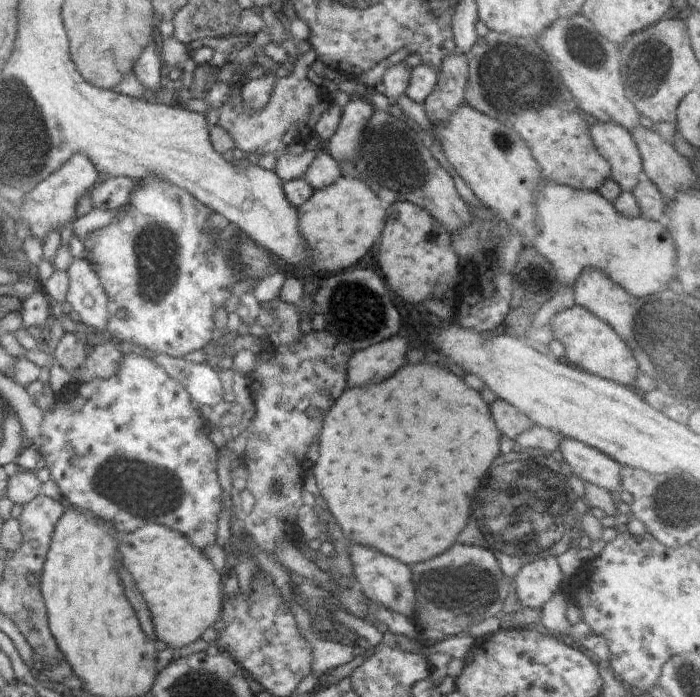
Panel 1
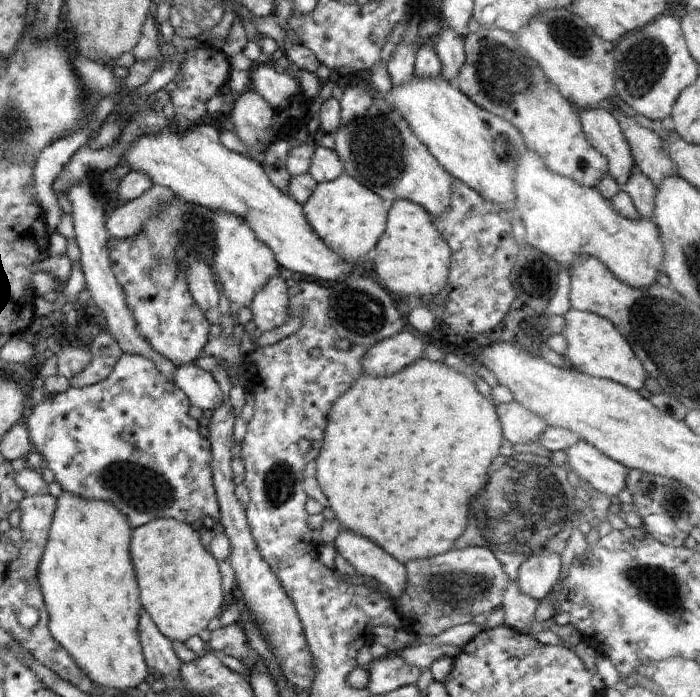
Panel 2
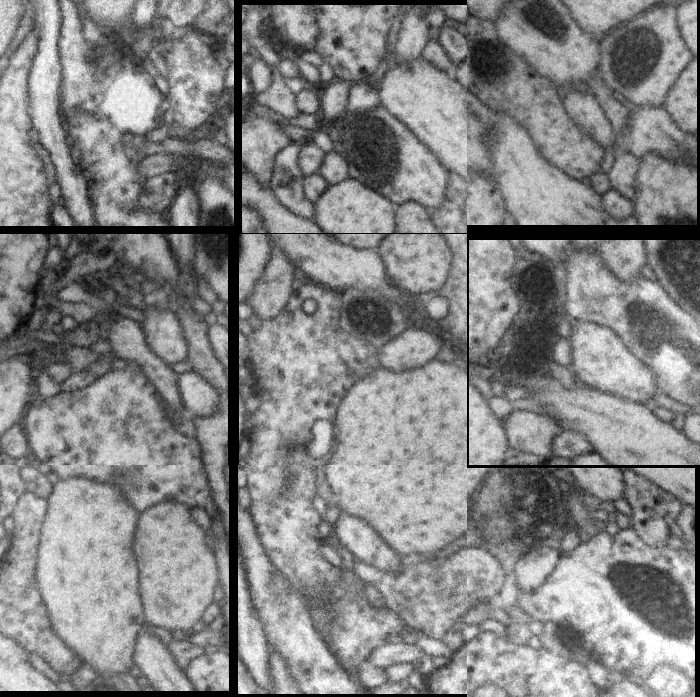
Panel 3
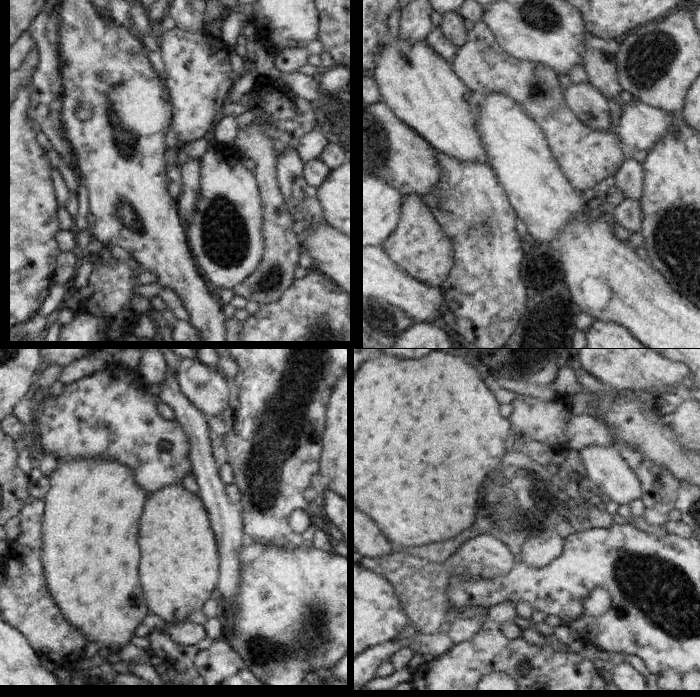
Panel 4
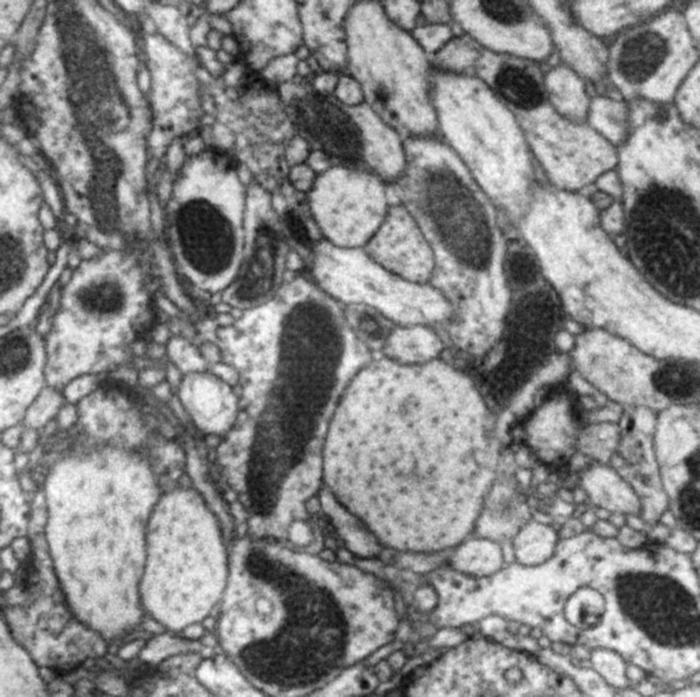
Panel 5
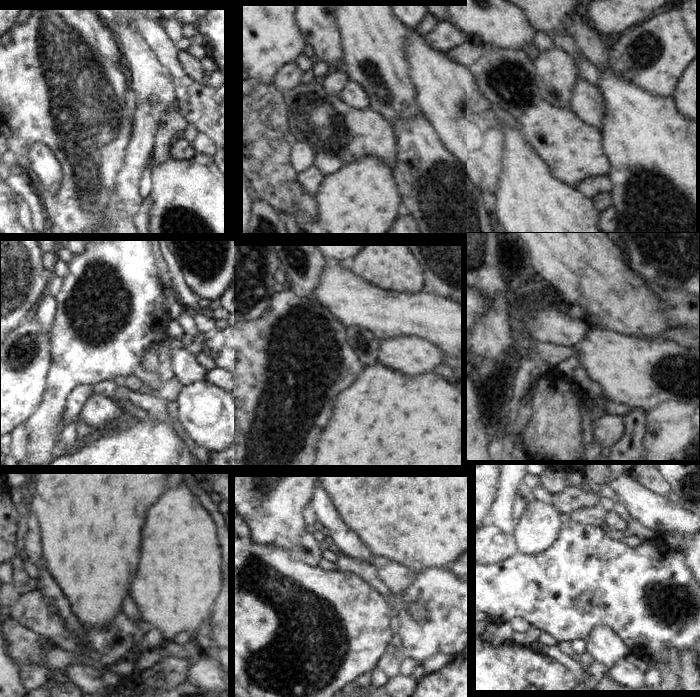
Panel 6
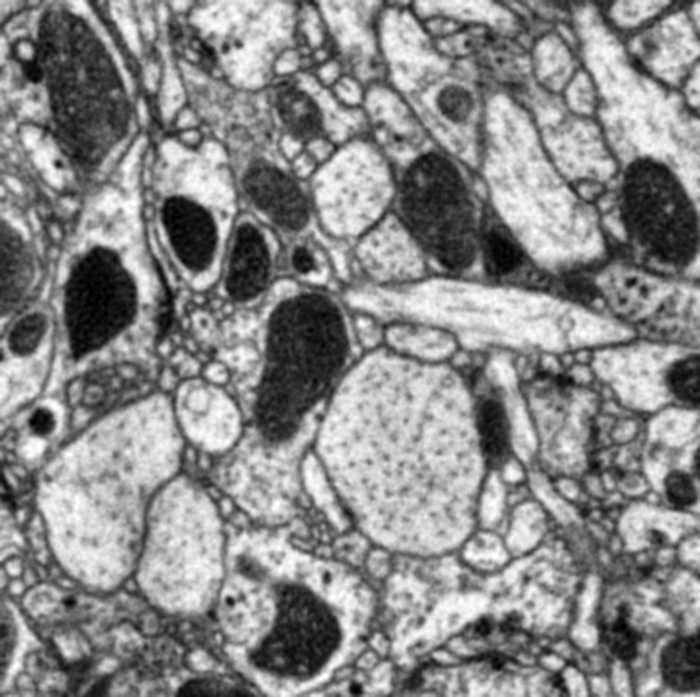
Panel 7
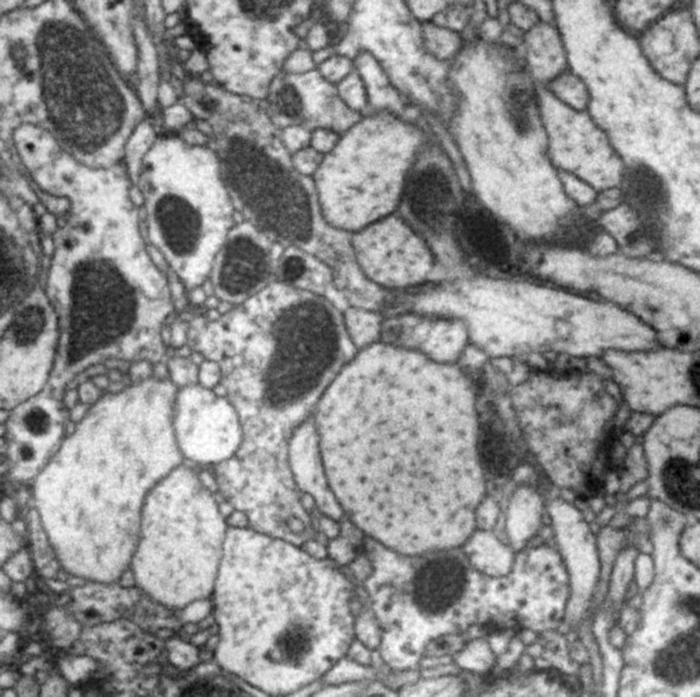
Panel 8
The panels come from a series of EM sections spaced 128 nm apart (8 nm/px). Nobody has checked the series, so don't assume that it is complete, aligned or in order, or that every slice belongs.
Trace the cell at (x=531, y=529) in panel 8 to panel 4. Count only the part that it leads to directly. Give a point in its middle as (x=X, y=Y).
(x=539, y=552)

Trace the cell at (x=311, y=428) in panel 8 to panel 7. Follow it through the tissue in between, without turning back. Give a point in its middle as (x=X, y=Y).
(x=314, y=479)

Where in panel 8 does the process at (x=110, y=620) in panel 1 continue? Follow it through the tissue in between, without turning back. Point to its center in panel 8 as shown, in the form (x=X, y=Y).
(x=89, y=499)

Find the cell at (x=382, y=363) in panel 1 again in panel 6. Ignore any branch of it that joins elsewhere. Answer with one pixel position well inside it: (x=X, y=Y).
(x=411, y=356)

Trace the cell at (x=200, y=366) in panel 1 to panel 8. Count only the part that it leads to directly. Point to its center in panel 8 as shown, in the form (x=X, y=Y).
(x=207, y=428)

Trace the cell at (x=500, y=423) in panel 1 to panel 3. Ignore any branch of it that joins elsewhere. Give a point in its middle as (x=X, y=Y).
(x=533, y=433)

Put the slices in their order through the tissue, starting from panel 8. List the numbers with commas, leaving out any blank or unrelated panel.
8, 7, 6, 5, 4, 3, 2, 1

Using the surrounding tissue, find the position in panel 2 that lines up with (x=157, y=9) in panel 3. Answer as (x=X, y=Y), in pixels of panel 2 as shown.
(x=157, y=16)

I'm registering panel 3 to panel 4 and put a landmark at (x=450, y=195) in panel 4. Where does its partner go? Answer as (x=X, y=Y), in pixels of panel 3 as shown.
(x=445, y=200)

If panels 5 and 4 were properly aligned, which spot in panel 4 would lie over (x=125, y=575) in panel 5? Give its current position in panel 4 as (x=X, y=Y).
(x=121, y=562)

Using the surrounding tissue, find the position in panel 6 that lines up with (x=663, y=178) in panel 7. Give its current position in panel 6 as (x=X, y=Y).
(x=659, y=177)

